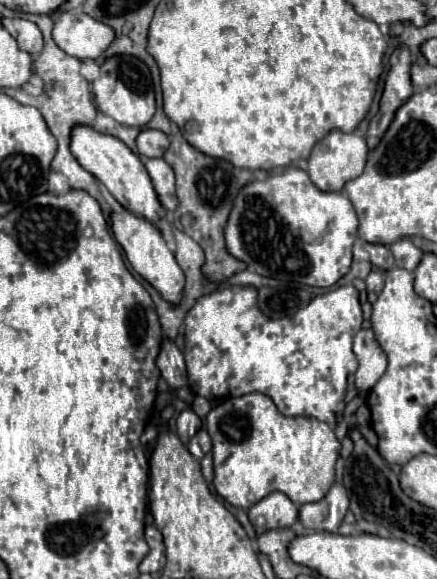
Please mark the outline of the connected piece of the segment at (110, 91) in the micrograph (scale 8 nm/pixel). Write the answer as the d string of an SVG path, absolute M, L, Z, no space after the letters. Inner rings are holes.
M130 55L108 57L100 67L100 77L96 81L92 81L92 93L94 93L94 101L96 101L98 111L110 115L120 125L144 127L156 111L150 71L144 61L130 57Z

